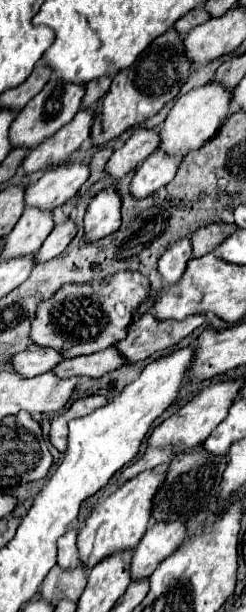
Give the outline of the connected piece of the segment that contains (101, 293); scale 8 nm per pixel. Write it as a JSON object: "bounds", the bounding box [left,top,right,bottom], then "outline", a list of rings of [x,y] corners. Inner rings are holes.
{"bounds":[32,273,150,357],"outline":[[[118,273],[108,281],[94,281],[84,285],[70,285],[60,289],[50,299],[42,301],[38,315],[32,323],[32,341],[42,347],[52,347],[64,353],[64,357],[88,355],[104,351],[106,347],[126,339],[132,317],[138,307],[150,295],[150,281],[140,273]]]}

